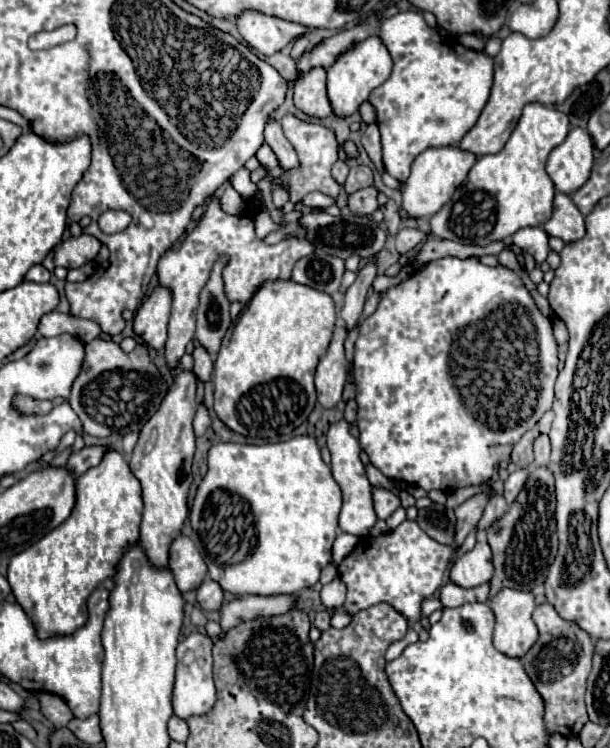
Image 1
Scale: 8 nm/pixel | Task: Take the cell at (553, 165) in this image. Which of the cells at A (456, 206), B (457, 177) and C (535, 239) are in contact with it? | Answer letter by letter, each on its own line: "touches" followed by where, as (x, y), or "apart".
A: touches (548, 155)
B: apart
C: apart

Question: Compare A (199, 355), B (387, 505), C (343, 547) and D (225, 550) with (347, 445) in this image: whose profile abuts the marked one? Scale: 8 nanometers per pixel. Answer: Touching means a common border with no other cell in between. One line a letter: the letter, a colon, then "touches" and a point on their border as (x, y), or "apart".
A: apart
B: touches (373, 503)
C: touches (350, 534)
D: touches (341, 495)

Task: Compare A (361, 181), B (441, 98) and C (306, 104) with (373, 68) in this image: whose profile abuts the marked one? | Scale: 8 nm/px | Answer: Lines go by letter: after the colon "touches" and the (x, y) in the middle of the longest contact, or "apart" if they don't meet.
A: apart
B: touches (391, 66)
C: touches (327, 92)

